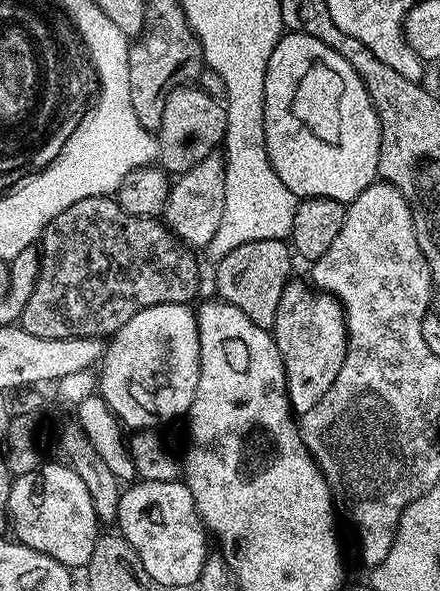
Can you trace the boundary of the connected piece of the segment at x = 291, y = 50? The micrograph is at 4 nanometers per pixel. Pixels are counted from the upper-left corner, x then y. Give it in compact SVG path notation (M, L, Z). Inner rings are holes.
M284 32L277 47L273 47L273 55L269 55L269 67L265 71L265 99L263 102L265 103L267 157L273 163L273 171L277 171L277 175L281 175L281 183L285 183L285 187L289 187L289 191L293 191L295 198L324 197L325 199L350 203L353 199L357 199L357 195L361 195L361 191L365 191L365 187L375 184L379 177L379 156L381 155L381 139L383 138L379 113L373 107L373 99L369 95L361 75L357 75L357 71L353 71L349 62L341 59L341 55L337 55L337 51L333 51L333 47L325 47L325 43L321 43L321 39L317 39L313 35Z

